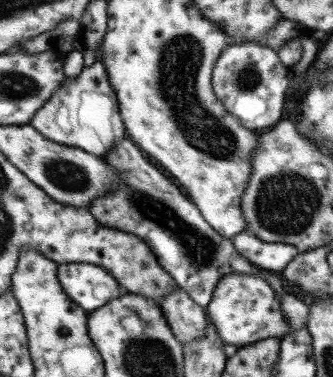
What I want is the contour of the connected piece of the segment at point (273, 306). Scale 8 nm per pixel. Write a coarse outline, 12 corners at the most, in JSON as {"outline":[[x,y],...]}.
{"outline":[[226,274],[206,308],[238,348],[293,333],[260,274]]}

